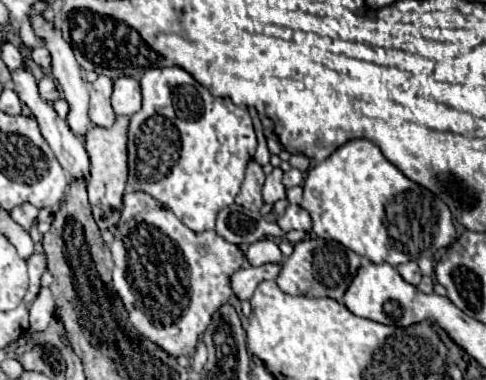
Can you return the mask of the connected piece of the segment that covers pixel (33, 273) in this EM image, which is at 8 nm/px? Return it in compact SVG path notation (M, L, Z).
M35 253L33 257L29 257L27 261L29 265L29 293L27 293L27 299L35 299L37 291L39 291L39 279L45 271L45 257L41 253Z

